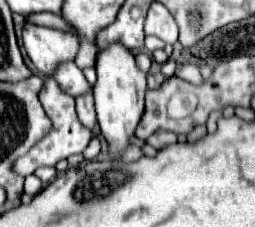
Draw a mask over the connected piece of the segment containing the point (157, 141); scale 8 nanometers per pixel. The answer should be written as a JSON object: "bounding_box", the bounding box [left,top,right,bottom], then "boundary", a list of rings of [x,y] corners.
{"bounding_box":[146,129,176,149],"boundary":[[[158,129],[154,135],[150,135],[150,137],[146,139],[146,143],[152,145],[152,147],[156,147],[156,149],[160,149],[160,147],[164,147],[164,145],[168,145],[168,143],[176,143],[176,133]]]}

